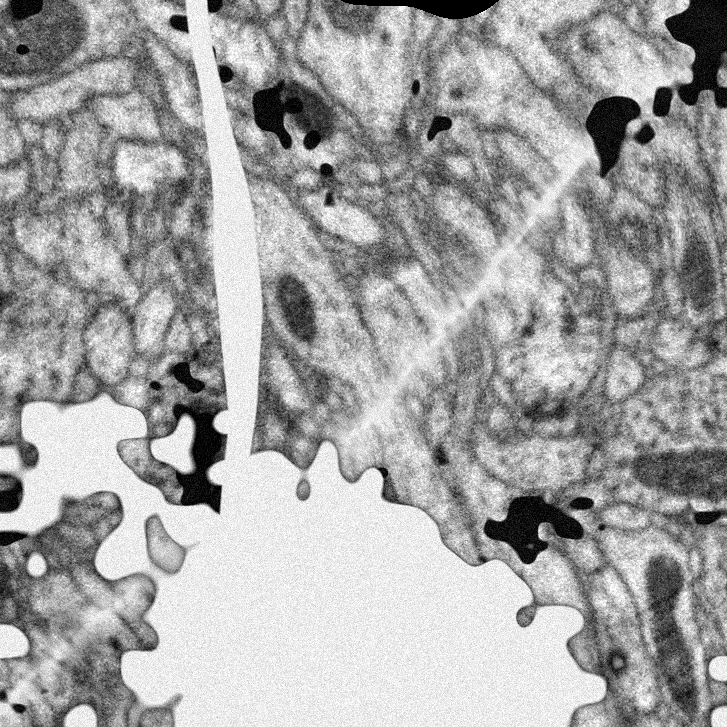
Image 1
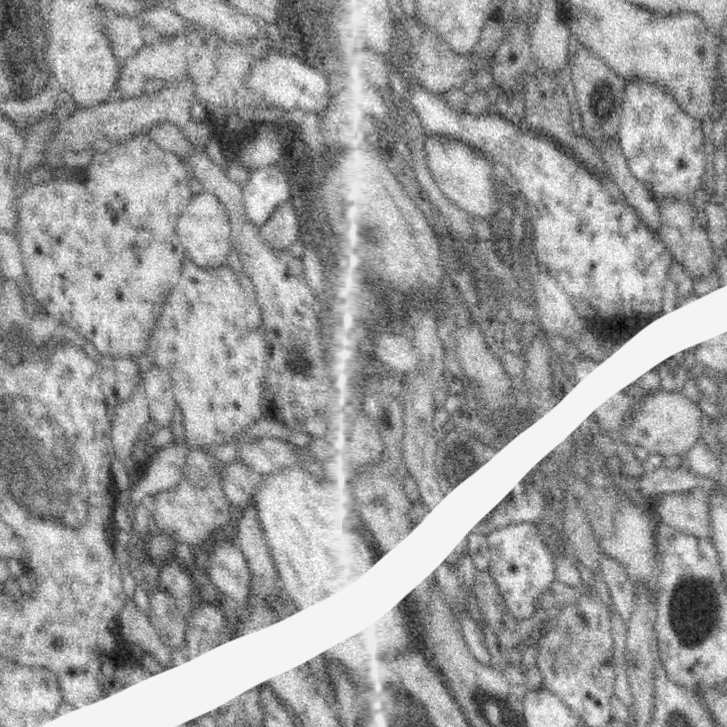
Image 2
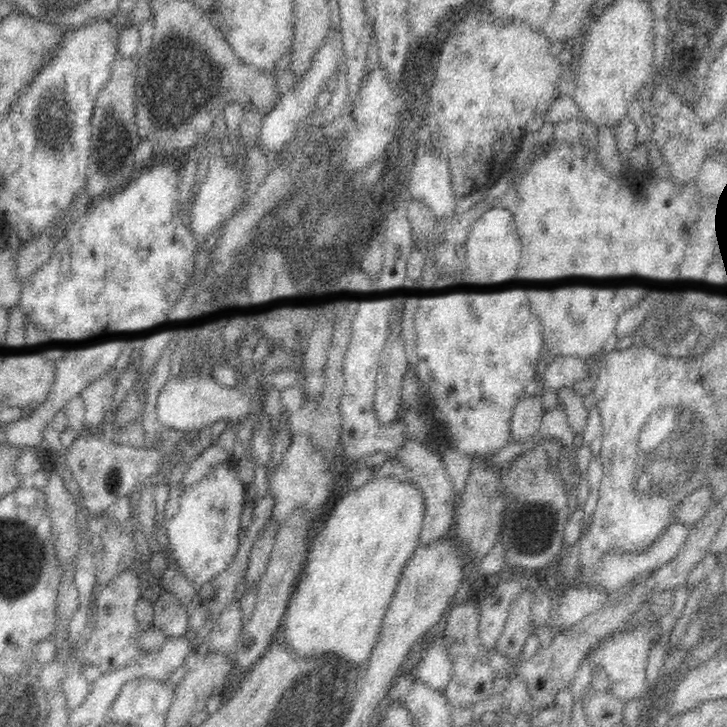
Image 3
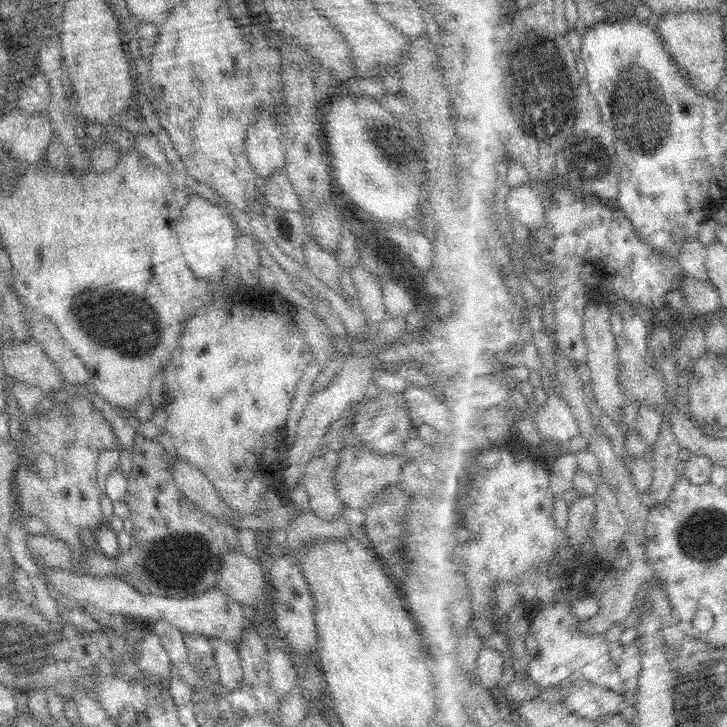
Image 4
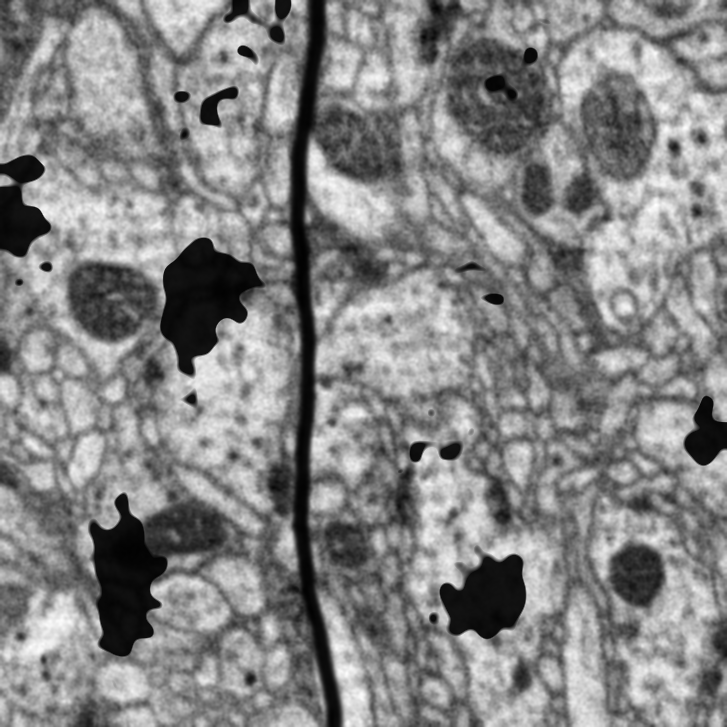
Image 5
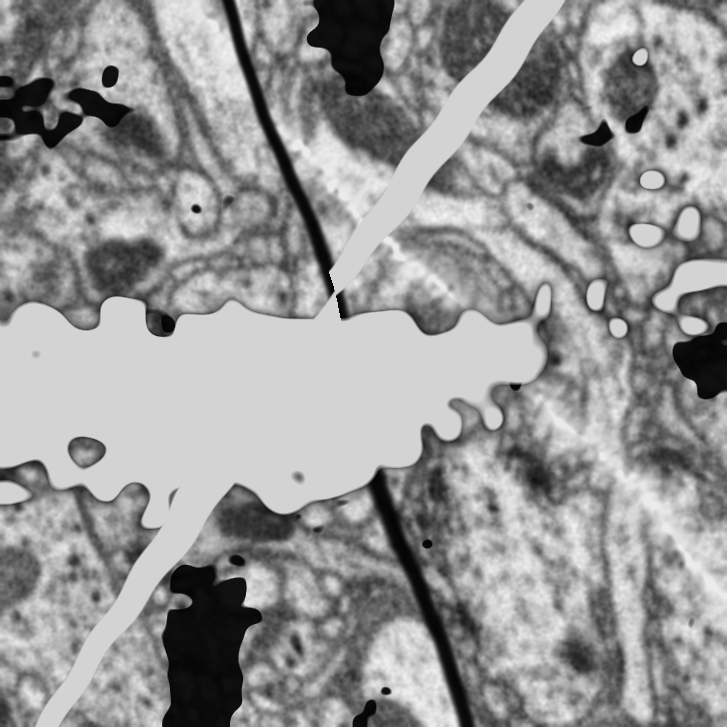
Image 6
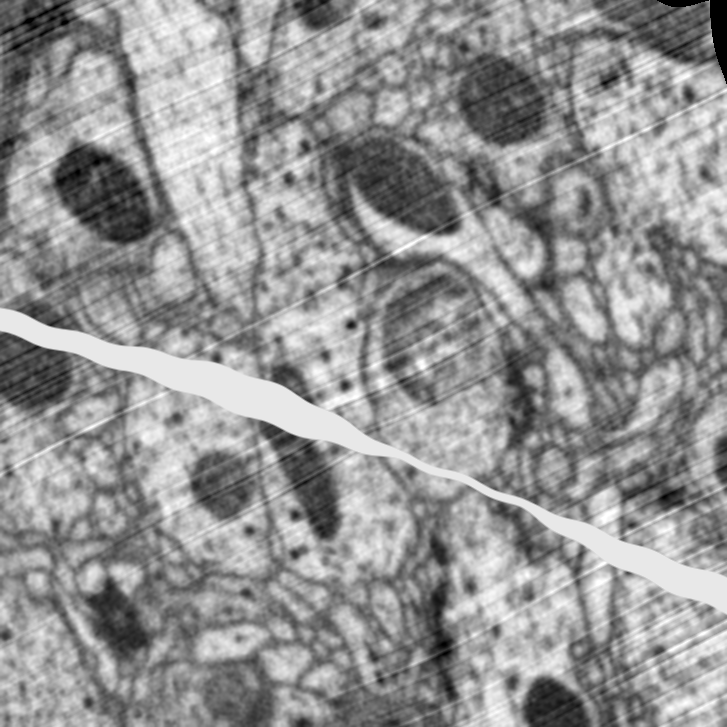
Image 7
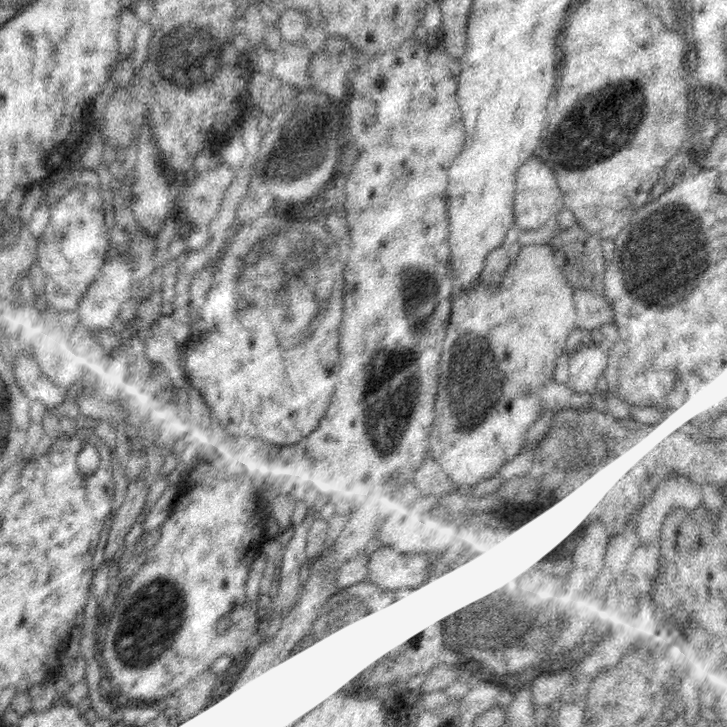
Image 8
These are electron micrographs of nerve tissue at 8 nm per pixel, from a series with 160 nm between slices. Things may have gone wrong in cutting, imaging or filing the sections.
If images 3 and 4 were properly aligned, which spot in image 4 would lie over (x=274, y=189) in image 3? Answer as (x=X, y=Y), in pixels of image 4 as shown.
(x=448, y=215)

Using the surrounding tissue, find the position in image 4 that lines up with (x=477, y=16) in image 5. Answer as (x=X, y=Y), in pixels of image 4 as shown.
(x=527, y=4)

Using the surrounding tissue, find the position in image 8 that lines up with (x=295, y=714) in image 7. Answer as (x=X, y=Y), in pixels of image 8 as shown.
(x=431, y=637)

